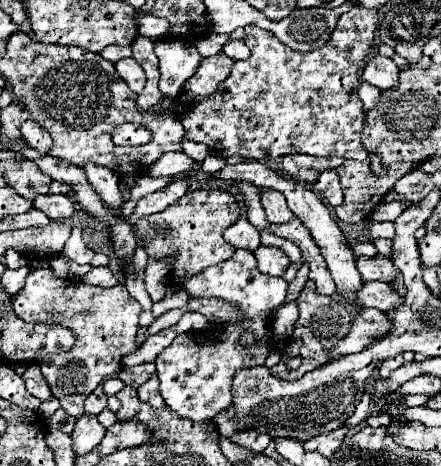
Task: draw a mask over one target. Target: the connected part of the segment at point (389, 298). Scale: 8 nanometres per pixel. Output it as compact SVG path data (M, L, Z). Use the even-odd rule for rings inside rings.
M368 282L358 292L358 302L364 308L378 308L382 312L388 312L388 310L398 308L400 304L404 304L404 296L400 296L390 284Z

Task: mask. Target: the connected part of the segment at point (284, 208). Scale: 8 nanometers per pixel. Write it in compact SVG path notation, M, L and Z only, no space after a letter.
M264 188L262 190L262 206L266 210L266 218L272 224L284 224L288 220L294 218L294 214L290 212L284 194L272 190L272 188Z

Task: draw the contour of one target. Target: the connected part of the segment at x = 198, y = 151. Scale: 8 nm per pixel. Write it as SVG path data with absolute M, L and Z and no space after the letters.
M184 138L184 152L186 152L190 158L194 158L196 162L202 162L202 160L210 154L210 150L208 150L204 144L194 144L194 142L188 140L188 138Z

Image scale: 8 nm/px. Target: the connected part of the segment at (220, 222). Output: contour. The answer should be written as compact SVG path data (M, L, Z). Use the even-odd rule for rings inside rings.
M224 190L186 192L176 204L168 206L164 212L146 216L146 222L152 228L152 236L144 238L144 250L148 250L150 258L168 258L168 254L176 254L176 262L172 262L172 274L168 274L168 282L180 284L184 282L184 278L200 274L202 268L224 262L234 254L234 248L224 242L222 232L238 218L240 208L232 194Z

